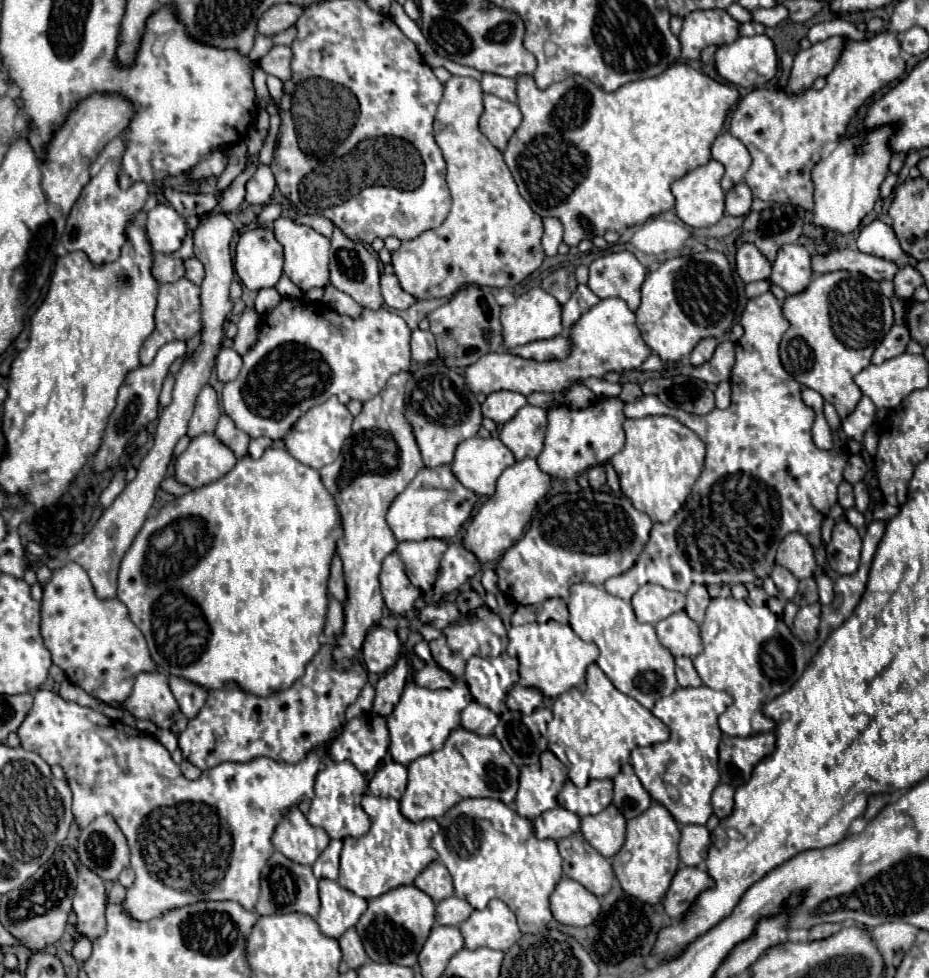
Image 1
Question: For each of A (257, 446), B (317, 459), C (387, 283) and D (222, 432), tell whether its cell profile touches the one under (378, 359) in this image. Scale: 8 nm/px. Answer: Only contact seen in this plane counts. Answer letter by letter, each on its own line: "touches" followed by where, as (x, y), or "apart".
A: touches (265, 436)
B: touches (312, 407)
C: touches (391, 308)
D: touches (235, 424)

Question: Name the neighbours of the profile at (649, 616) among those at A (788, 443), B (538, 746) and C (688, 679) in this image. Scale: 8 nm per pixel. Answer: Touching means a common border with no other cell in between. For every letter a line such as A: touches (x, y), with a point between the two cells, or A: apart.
A: touches (656, 583)
B: apart
C: apart

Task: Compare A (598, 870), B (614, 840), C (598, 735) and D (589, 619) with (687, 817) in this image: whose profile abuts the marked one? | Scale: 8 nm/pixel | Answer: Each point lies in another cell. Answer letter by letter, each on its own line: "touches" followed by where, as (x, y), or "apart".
A: apart
B: apart
C: touches (655, 743)
D: touches (662, 697)

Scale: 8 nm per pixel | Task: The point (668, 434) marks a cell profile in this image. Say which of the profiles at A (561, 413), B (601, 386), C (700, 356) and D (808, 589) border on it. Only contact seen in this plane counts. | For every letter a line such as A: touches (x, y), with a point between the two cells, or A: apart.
A: touches (624, 440)
B: apart
C: apart
D: apart

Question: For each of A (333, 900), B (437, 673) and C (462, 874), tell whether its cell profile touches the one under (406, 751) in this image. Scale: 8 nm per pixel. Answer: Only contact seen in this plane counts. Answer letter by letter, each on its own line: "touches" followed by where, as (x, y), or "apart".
A: apart
B: touches (428, 688)
C: apart

